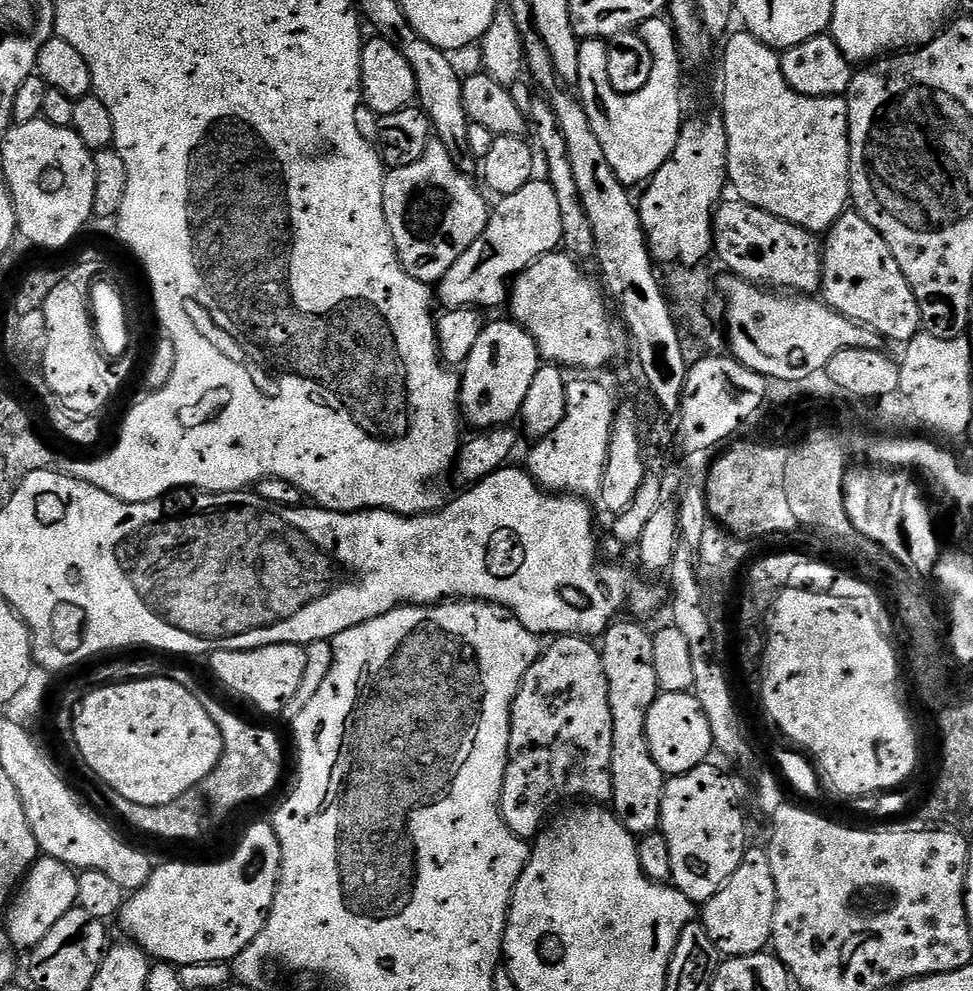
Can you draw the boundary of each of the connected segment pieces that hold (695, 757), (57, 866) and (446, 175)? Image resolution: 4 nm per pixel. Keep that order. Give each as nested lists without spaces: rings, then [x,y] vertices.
[[[661,692],[654,706],[650,706],[646,734],[650,742],[650,754],[668,778],[694,770],[714,752],[710,722],[692,692]]]
[[[41,855],[32,867],[29,868],[27,876],[19,885],[18,891],[10,901],[7,909],[8,915],[8,936],[12,939],[11,947],[25,948],[31,950],[50,934],[50,929],[54,927],[54,922],[62,918],[70,909],[77,907],[78,898],[78,875],[68,865],[58,862],[54,858]]]
[[[432,139],[426,146],[422,158],[418,162],[410,162],[410,166],[393,168],[384,178],[384,213],[400,265],[418,282],[432,286],[435,285],[470,246],[486,230],[490,215],[490,204],[484,201],[485,193],[472,181],[471,175],[461,172],[454,158],[442,146],[438,139]]]

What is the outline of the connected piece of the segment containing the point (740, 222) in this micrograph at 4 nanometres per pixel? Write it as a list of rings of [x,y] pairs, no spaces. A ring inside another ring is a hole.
[[[739,198],[731,199],[717,204],[712,213],[714,256],[728,267],[727,271],[765,290],[819,293],[824,269],[821,241],[804,228],[758,210],[758,206],[750,206]]]

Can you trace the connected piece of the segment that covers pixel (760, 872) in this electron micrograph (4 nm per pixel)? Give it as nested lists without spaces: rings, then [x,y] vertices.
[[[749,847],[742,858],[742,866],[734,870],[724,889],[703,905],[704,929],[710,934],[721,957],[753,956],[769,947],[776,909],[774,874],[770,870],[770,858],[763,847]]]

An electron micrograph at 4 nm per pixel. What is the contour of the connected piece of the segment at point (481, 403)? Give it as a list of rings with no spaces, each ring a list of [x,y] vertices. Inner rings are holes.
[[[511,318],[485,323],[482,334],[478,334],[478,343],[474,350],[470,350],[470,358],[462,365],[460,376],[460,406],[465,421],[473,424],[473,429],[487,430],[508,426],[521,415],[526,394],[530,391],[530,384],[542,365],[542,357],[536,339]]]

